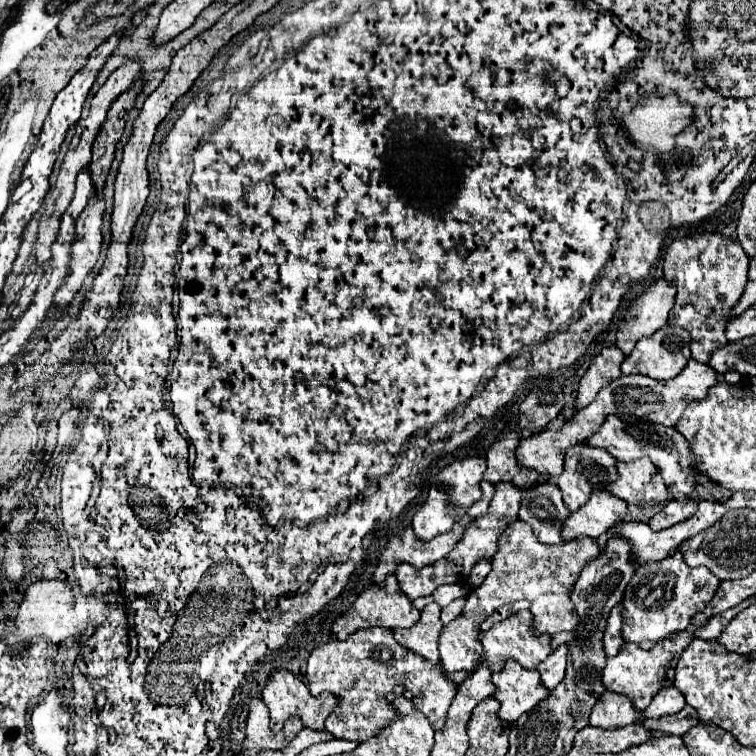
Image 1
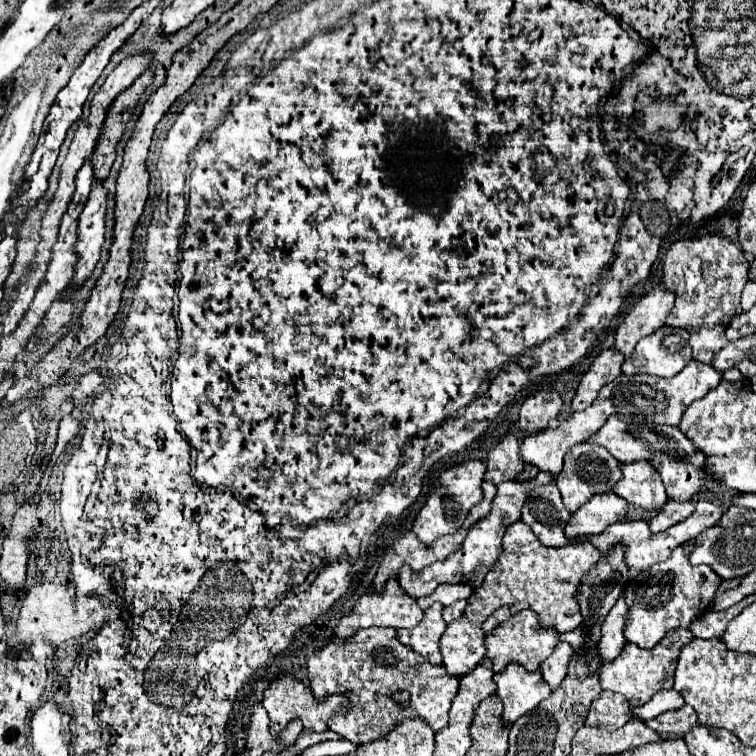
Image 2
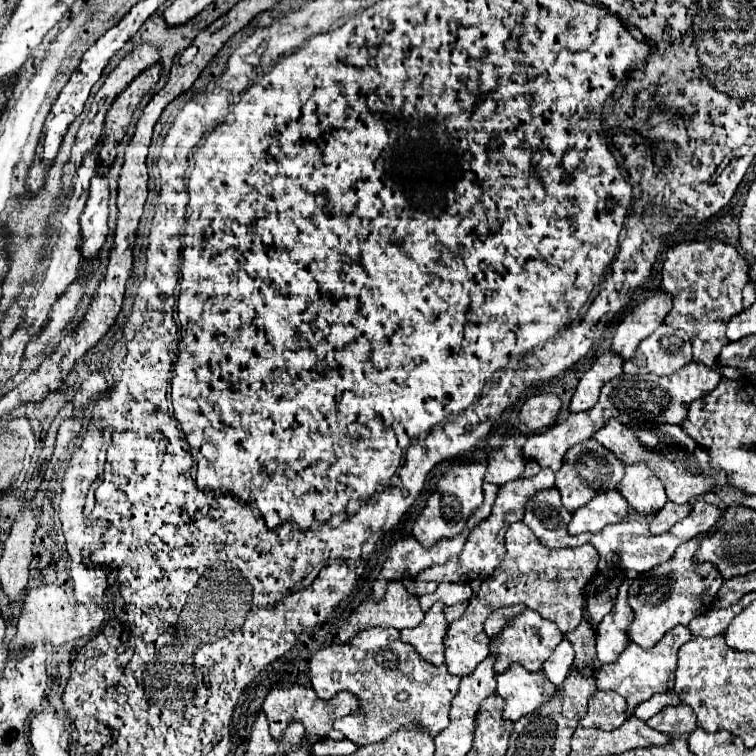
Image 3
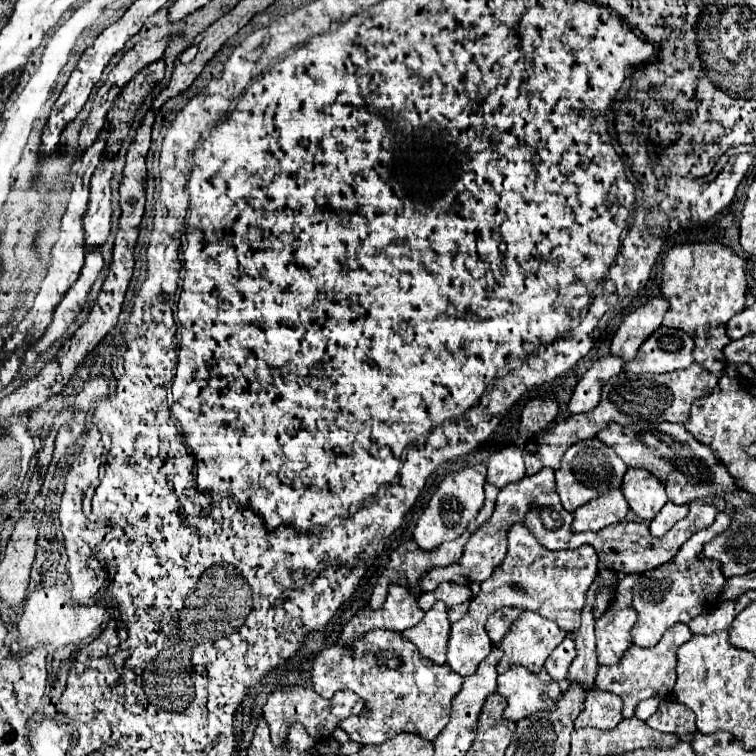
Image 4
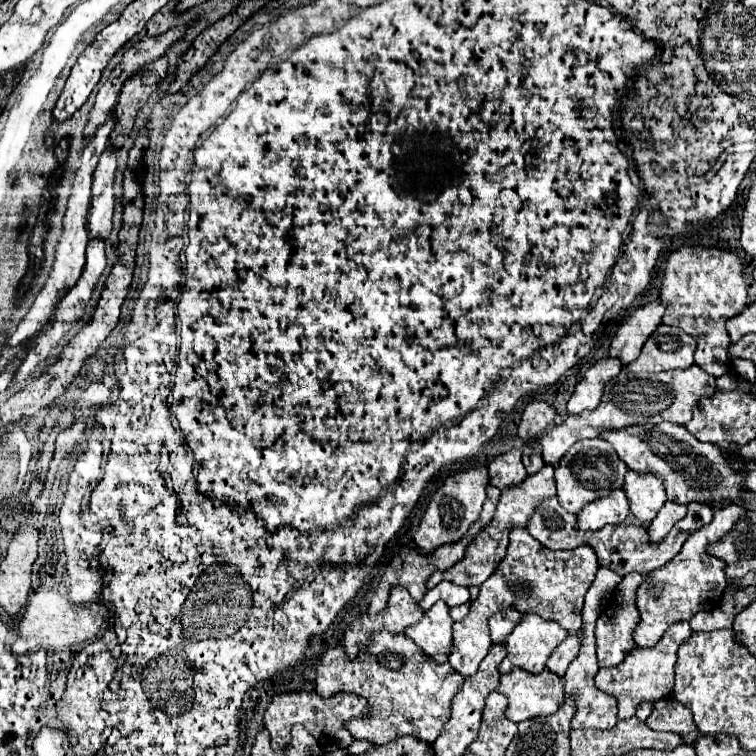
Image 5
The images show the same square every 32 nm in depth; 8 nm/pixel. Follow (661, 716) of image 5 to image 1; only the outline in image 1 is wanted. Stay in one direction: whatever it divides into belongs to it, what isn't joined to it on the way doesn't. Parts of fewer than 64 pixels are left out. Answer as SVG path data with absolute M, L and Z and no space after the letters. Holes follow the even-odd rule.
M684 706L684 710L680 710L674 716L664 716L658 720L654 718L644 720L644 728L652 732L660 732L660 734L670 734L670 736L684 736L696 724L698 724L698 716L692 706Z

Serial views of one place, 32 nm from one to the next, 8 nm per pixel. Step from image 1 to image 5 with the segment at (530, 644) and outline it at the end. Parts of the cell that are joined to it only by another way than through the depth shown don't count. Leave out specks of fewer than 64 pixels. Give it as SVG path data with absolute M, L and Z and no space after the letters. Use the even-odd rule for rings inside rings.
M522 614L516 628L504 640L506 658L502 660L500 674L510 672L514 666L540 674L554 648L568 636L554 620L544 620L536 614Z

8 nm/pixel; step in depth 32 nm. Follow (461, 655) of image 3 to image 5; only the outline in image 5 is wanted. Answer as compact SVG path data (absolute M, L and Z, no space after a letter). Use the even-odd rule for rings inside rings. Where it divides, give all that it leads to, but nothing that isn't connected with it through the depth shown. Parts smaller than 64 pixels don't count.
M512 528L506 558L500 568L480 586L480 594L470 602L470 612L452 628L450 666L462 676L476 674L480 662L488 654L488 618L502 608L516 608L518 612L534 612L546 620L556 620L564 630L576 632L582 626L584 594L598 572L598 560L592 548L580 546L574 550L552 552L530 536L526 528Z

